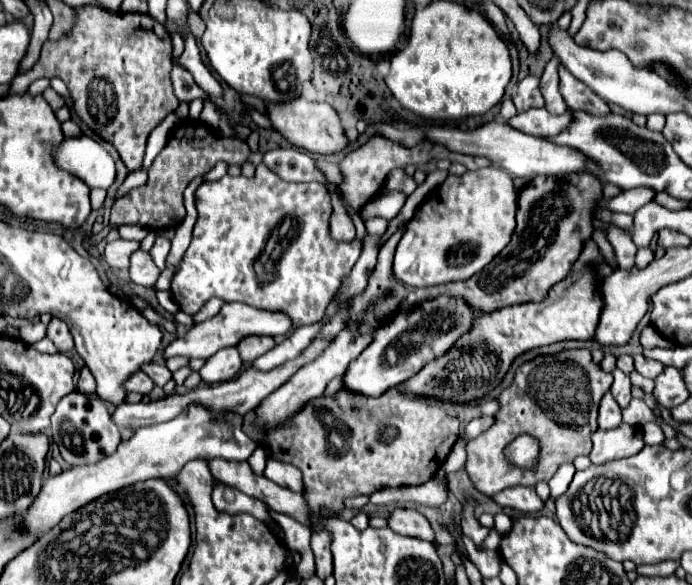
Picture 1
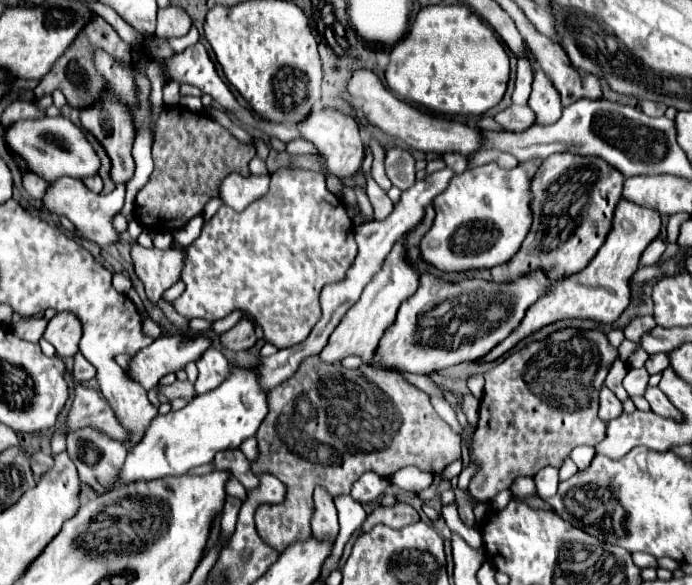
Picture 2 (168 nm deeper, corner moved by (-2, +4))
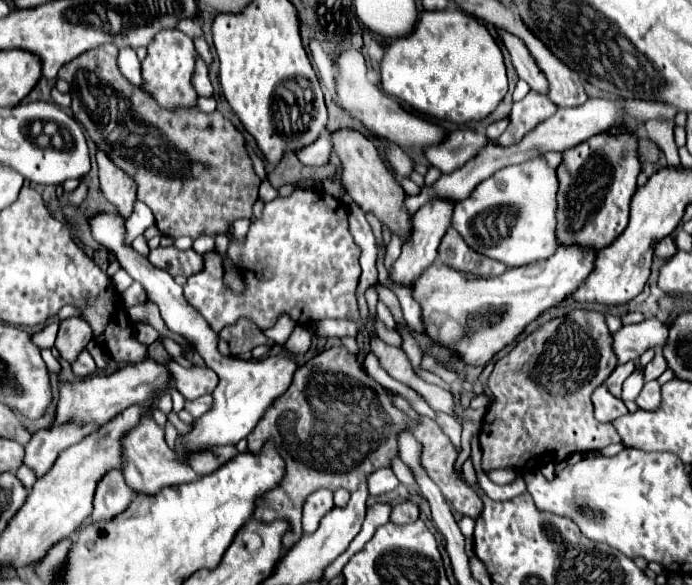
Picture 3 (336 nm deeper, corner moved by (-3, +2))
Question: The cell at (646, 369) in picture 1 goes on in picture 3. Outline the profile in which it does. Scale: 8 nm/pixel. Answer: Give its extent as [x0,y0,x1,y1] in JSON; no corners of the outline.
[645,349,667,381]

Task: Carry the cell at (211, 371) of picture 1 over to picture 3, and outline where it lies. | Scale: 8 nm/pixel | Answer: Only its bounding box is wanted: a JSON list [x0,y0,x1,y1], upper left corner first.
[166,358,219,401]

